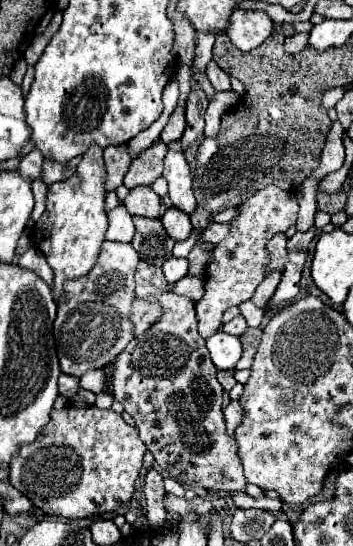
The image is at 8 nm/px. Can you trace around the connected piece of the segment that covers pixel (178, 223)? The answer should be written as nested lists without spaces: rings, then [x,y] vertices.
[[[170,208],[162,218],[162,224],[168,232],[170,238],[174,238],[176,242],[180,240],[186,240],[192,232],[192,224],[190,224],[190,216],[184,214],[182,210],[176,210],[176,208]]]

